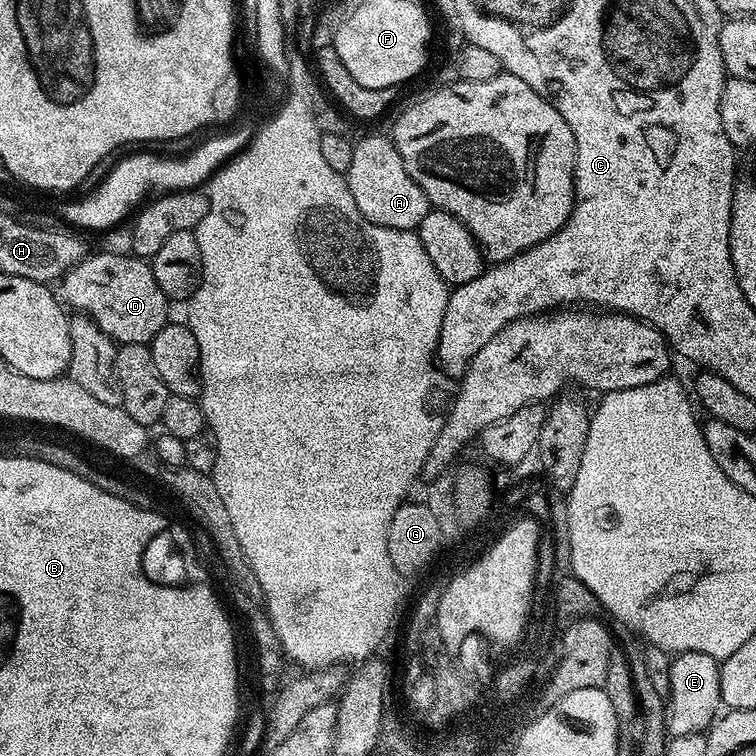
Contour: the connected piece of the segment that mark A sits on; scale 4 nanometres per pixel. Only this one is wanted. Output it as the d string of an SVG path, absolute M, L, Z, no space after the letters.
M387 135L364 136L353 143L352 149L354 158L350 158L346 179L358 210L362 210L364 217L378 226L390 226L394 230L407 232L419 229L430 205L422 186L406 174L406 166L402 162L402 154L398 154L396 143Z

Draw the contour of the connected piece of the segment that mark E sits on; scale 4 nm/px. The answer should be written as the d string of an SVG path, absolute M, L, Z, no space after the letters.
M682 652L673 660L676 661L668 668L668 692L666 688L666 703L664 705L668 735L674 737L682 734L707 733L722 708L720 702L720 664L714 658L710 658L710 654L698 654L697 652Z

